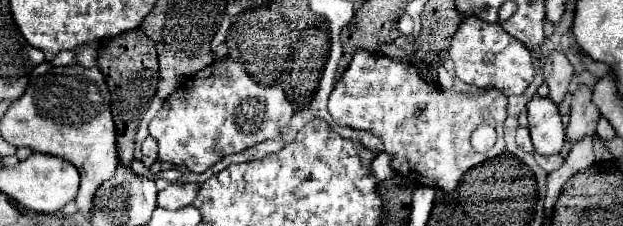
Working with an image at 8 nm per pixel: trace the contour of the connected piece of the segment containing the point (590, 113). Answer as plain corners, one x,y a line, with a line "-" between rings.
581,87
573,93
571,101
571,117
567,125
567,141
573,147
577,141
581,141
587,135
593,135
599,121
599,111
591,101
591,89

